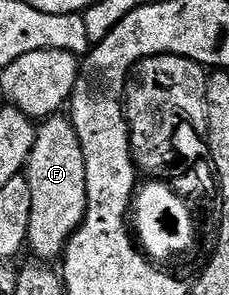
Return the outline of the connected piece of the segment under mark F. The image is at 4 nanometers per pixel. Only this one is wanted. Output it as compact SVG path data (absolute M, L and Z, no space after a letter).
M58 113L37 127L35 145L23 174L31 185L28 250L33 250L38 260L53 261L49 259L56 255L58 258L64 252L87 209L87 165L83 161L83 145L79 145L72 118Z

